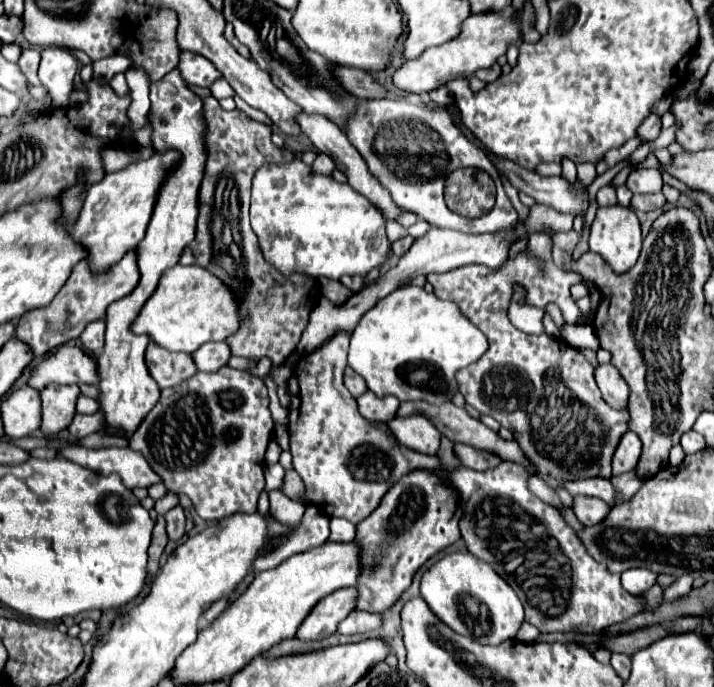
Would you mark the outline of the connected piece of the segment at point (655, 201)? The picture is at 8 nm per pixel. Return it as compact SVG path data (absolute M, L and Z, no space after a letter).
M656 193L656 195L634 195L632 197L632 207L638 209L638 211L654 211L658 207L662 207L666 203L664 195L662 193Z

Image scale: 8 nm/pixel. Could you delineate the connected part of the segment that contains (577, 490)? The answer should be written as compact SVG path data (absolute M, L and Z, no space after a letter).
M590 477L590 479L568 481L568 483L564 483L564 489L570 495L590 495L590 497L602 499L610 507L616 505L616 495L618 495L616 487L612 485L610 479L604 479L604 477Z

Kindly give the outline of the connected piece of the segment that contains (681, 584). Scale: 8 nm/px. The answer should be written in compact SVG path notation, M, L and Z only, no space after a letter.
M680 577L680 579L678 579L678 583L674 583L674 585L672 585L672 587L666 591L664 599L666 599L666 601L670 601L670 599L674 599L674 597L686 595L686 593L692 589L692 581L694 581L694 579L688 579L688 577Z

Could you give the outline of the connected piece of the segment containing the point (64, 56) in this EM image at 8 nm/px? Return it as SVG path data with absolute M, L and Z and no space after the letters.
M48 47L42 51L38 77L42 85L50 91L54 109L70 105L68 99L74 89L76 73L78 73L78 61L68 49Z

